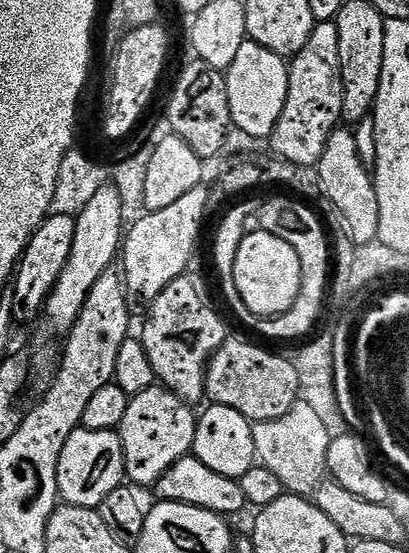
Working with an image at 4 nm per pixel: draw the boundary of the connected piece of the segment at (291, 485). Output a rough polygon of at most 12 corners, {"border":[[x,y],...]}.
{"border":[[297,400],[255,423],[259,462],[304,497],[332,438],[314,404]]}

